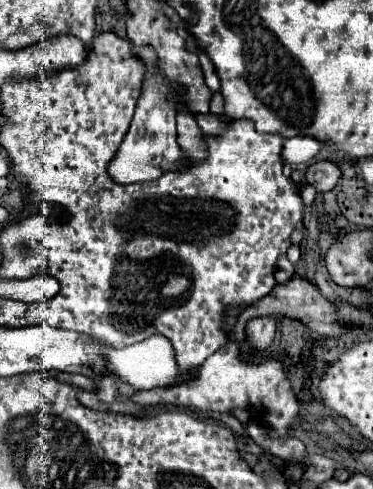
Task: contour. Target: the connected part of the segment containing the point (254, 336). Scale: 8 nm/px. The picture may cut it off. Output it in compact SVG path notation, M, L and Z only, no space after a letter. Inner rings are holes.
M256 317L246 323L246 337L254 349L266 349L276 333L274 317Z

